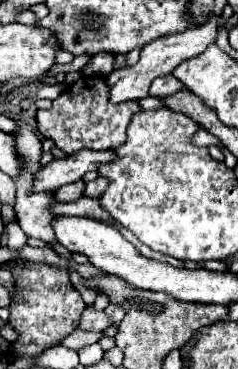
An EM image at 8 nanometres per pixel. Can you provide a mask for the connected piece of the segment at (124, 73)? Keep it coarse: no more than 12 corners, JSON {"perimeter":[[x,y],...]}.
{"perimeter":[[219,20],[157,38],[113,70],[111,102],[145,98],[157,76],[217,42]]}

